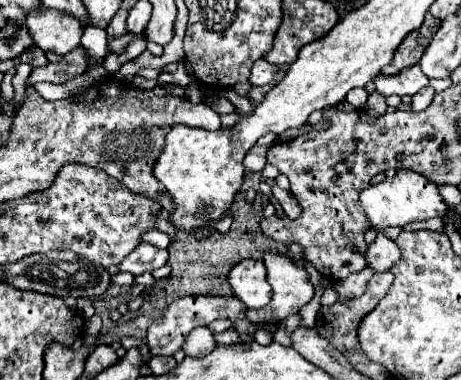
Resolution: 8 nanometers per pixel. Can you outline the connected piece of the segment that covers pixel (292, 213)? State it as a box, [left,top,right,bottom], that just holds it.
[272,186,301,219]

